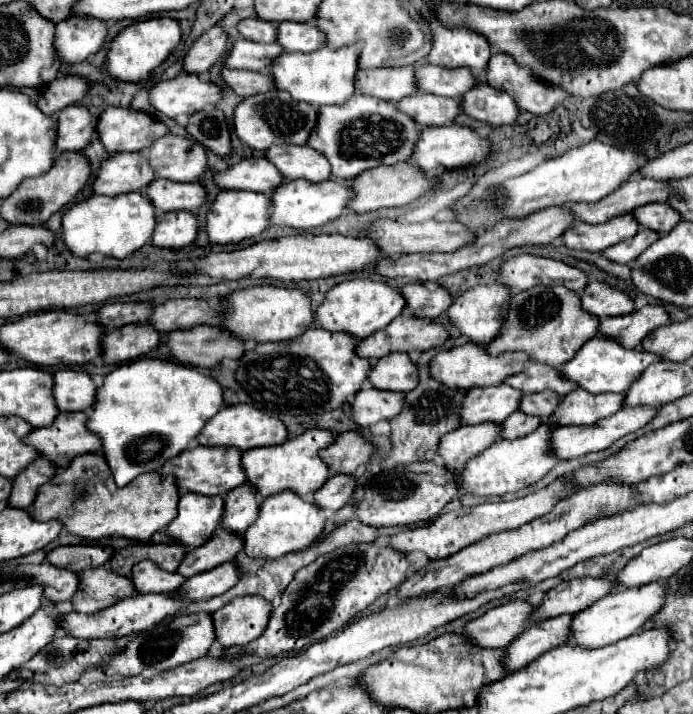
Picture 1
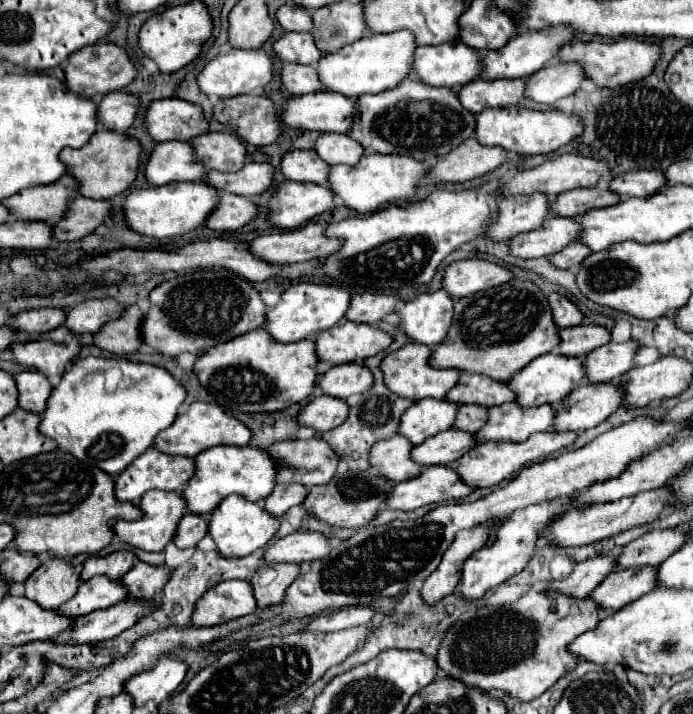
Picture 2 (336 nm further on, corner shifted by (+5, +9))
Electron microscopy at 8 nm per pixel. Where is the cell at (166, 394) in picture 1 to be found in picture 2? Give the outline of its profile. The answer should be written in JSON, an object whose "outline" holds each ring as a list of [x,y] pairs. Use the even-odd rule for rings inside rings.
{"outline":[[[86,357],[86,359],[76,359],[72,363],[72,367],[62,375],[60,383],[54,385],[50,397],[48,397],[48,403],[46,403],[46,409],[42,413],[42,421],[40,421],[40,433],[52,441],[56,441],[58,449],[74,455],[76,459],[88,463],[88,465],[94,465],[94,467],[100,467],[102,471],[106,471],[108,475],[118,475],[120,471],[124,471],[124,467],[128,467],[128,463],[132,463],[132,459],[136,459],[136,455],[142,455],[154,441],[154,437],[170,427],[178,415],[178,407],[184,403],[186,399],[186,389],[176,383],[176,379],[166,371],[166,369],[160,369],[160,367],[154,367],[154,365],[146,365],[146,363],[132,363],[132,361],[126,361],[126,359],[100,359],[100,357]]]}

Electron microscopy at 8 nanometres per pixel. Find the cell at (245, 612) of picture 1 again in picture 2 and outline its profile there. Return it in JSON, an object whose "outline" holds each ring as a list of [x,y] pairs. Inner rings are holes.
{"outline":[[[278,563],[276,569],[272,565],[260,567],[260,571],[250,579],[250,583],[254,587],[254,595],[256,595],[258,607],[264,609],[268,605],[282,603],[286,589],[298,577],[298,573],[300,573],[300,565],[298,563]]]}

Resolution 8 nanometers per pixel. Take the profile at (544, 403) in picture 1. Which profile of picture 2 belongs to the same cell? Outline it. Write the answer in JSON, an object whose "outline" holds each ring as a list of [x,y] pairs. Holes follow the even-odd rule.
{"outline":[[[462,405],[458,409],[458,415],[456,415],[456,421],[454,421],[452,429],[460,429],[460,431],[466,431],[466,433],[476,433],[484,425],[484,415],[488,415],[488,409],[484,409],[484,407]]]}

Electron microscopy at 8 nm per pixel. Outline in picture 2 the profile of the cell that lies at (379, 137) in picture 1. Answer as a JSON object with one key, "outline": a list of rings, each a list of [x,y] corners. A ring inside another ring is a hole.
{"outline":[[[404,79],[400,87],[376,95],[362,95],[358,101],[358,117],[350,129],[368,153],[400,153],[418,161],[434,163],[438,157],[456,149],[474,135],[476,115],[462,107],[458,95],[448,87],[430,87],[416,79]],[[406,145],[406,151],[404,151]]]}

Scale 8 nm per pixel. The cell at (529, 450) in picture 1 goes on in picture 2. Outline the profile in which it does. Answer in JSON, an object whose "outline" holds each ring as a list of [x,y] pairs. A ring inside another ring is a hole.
{"outline":[[[436,465],[436,467],[426,467],[414,479],[396,483],[386,497],[386,507],[400,511],[414,511],[430,503],[464,499],[470,491],[472,487],[460,483],[452,467]]]}

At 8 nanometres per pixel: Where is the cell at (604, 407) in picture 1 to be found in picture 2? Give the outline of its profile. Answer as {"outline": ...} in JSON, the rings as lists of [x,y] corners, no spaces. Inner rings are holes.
{"outline":[[[504,403],[500,407],[488,409],[488,421],[486,425],[476,431],[478,443],[488,441],[526,441],[532,433],[548,431],[552,427],[552,405],[540,405],[540,407],[516,407],[516,403]]]}

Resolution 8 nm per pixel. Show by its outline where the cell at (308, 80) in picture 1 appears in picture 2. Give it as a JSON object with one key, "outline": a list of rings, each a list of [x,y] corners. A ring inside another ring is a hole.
{"outline":[[[394,31],[384,35],[372,33],[350,45],[344,45],[334,55],[324,55],[318,63],[320,81],[324,83],[326,89],[354,99],[366,93],[380,93],[394,89],[412,73],[414,49],[416,49],[416,37],[412,31]]]}

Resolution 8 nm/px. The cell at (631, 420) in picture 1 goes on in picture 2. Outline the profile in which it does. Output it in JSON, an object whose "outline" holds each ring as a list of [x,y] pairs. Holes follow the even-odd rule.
{"outline":[[[544,431],[530,435],[524,443],[482,443],[472,447],[466,455],[462,455],[454,463],[454,471],[458,473],[460,481],[468,487],[496,487],[502,483],[502,479],[508,479],[510,475],[518,473],[528,463],[534,463],[540,457],[550,457],[556,451],[566,449],[576,439],[576,433],[556,433],[556,431]]]}

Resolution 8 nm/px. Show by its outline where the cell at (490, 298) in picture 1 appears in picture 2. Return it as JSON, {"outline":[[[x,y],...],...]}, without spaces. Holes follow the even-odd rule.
{"outline":[[[442,289],[436,293],[422,293],[398,305],[398,329],[406,333],[410,341],[432,347],[444,339],[444,331],[448,331],[448,323],[452,323],[452,303],[454,299]]]}

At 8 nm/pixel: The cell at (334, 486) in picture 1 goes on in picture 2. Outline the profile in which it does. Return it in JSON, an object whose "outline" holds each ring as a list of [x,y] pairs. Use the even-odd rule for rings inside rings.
{"outline":[[[276,485],[272,489],[272,493],[264,499],[264,509],[274,515],[280,517],[284,515],[290,507],[300,505],[304,501],[306,489],[300,485]]]}

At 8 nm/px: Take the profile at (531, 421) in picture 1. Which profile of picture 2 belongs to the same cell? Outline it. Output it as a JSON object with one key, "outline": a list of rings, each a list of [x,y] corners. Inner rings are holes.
{"outline":[[[442,431],[432,439],[426,439],[422,445],[412,447],[410,459],[422,467],[430,465],[452,465],[464,451],[476,445],[472,435],[460,435],[460,431]]]}

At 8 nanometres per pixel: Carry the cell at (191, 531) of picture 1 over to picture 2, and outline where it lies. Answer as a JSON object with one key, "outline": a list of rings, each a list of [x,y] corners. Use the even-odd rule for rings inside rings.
{"outline":[[[148,491],[148,495],[142,497],[142,501],[138,503],[142,517],[138,521],[112,521],[110,527],[114,531],[114,535],[136,549],[142,551],[162,551],[174,537],[178,521],[182,519],[182,515],[186,513],[186,503],[180,497],[180,493],[172,493],[172,491]]]}

